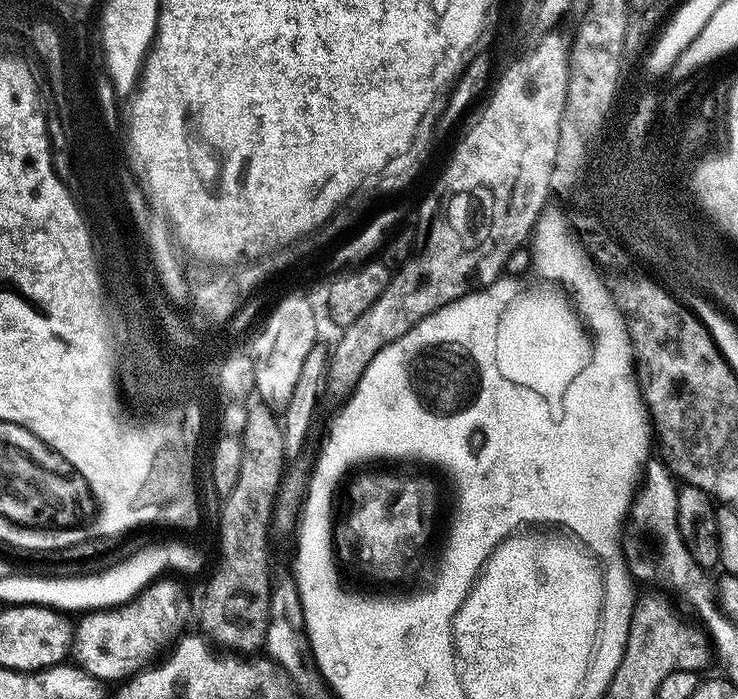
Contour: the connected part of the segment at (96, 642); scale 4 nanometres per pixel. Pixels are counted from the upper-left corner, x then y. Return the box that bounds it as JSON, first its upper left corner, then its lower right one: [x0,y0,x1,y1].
[74,578,180,682]

